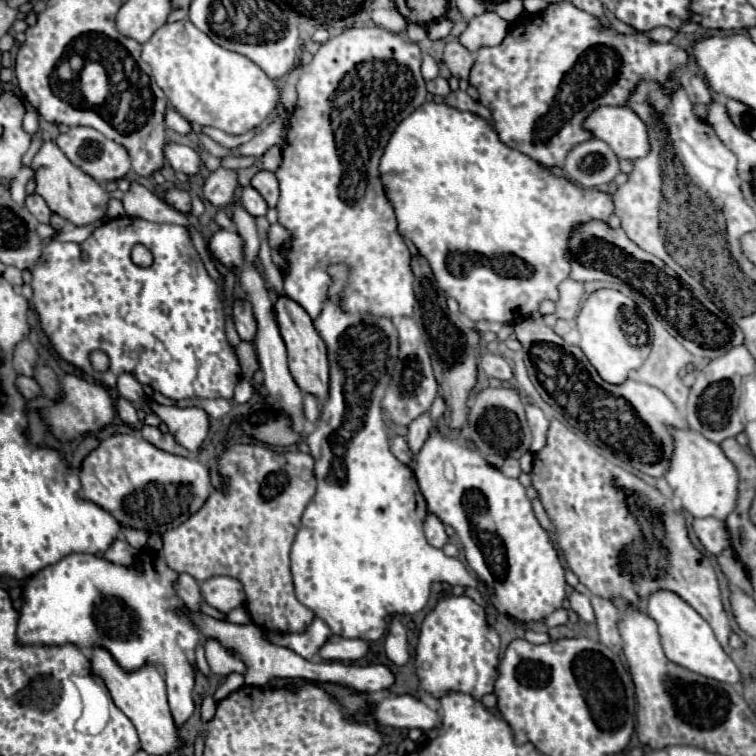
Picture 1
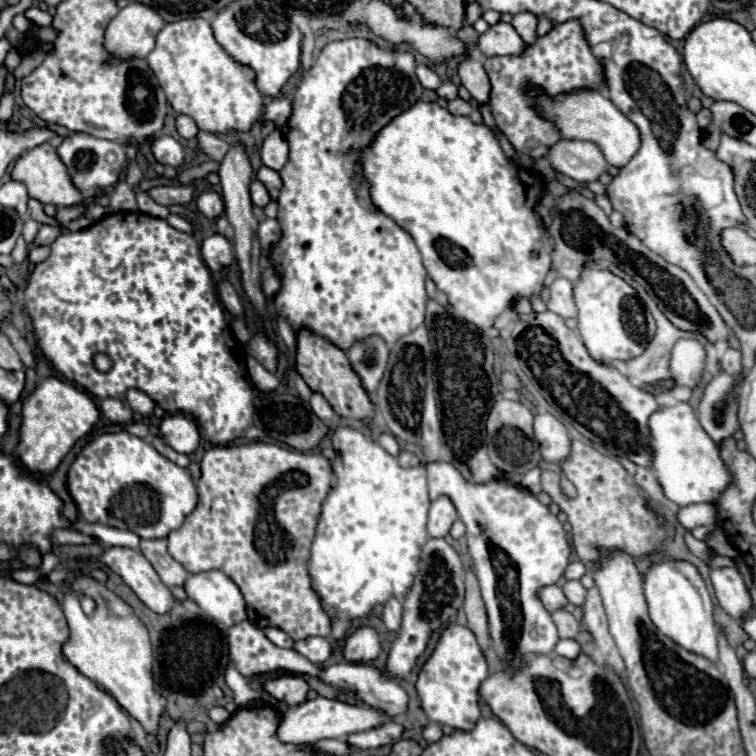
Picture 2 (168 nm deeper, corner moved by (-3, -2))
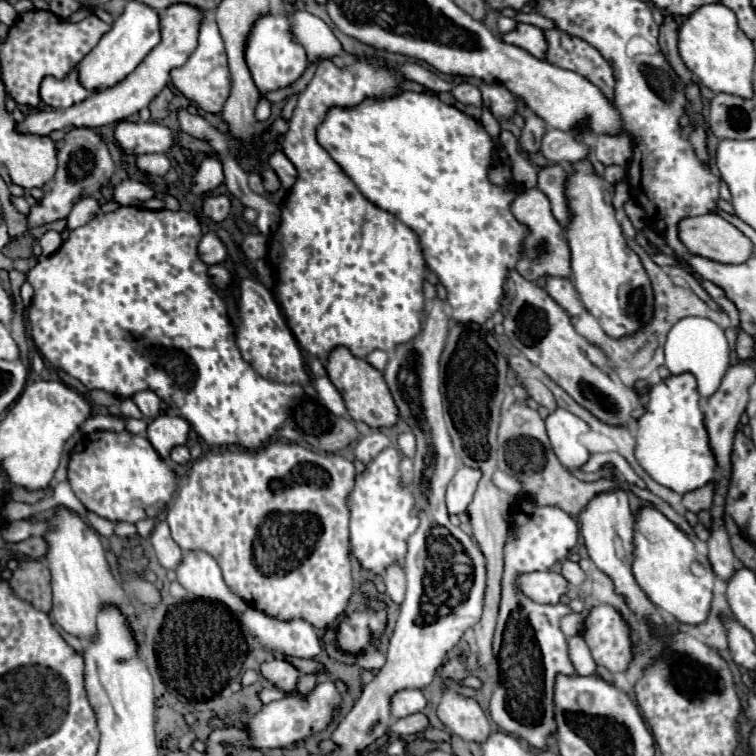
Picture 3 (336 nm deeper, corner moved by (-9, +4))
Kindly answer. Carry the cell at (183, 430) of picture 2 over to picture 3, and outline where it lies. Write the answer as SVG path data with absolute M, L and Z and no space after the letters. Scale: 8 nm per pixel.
M164 414L164 416L154 418L148 424L146 436L148 436L150 444L156 448L156 452L162 458L168 458L170 450L174 446L186 444L190 430L192 430L192 426L190 426L190 422L186 422L186 418Z

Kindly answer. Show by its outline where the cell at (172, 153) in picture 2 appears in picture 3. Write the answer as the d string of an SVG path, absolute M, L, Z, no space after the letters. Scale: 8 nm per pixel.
M118 122L114 136L126 154L166 154L174 146L172 130L156 122Z

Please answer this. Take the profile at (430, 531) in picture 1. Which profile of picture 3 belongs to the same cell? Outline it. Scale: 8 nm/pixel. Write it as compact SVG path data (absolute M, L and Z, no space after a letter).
M460 468L448 484L446 490L446 508L448 514L462 514L466 512L468 504L472 502L472 494L480 480L480 470L474 468Z

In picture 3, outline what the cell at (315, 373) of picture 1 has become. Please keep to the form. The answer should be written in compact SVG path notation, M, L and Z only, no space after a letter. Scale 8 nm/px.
M338 346L330 352L328 360L326 360L326 372L330 382L338 388L338 392L342 394L348 414L354 420L366 422L370 428L390 428L392 424L396 424L398 420L398 408L392 400L392 394L382 378L382 372L374 370L366 360L356 358L350 354L348 348Z

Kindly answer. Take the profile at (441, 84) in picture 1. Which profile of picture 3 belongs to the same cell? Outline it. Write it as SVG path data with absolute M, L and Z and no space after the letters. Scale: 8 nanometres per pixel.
M462 82L458 86L452 88L452 96L462 102L462 104L474 104L474 106L482 106L482 96L480 96L480 90L478 86L474 84L468 84L468 82Z

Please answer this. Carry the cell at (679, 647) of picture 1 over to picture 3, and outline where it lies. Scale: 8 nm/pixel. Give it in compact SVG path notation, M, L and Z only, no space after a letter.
M642 508L634 524L634 546L632 572L652 604L686 626L706 622L712 606L714 570L708 558L696 550L694 542L656 508Z

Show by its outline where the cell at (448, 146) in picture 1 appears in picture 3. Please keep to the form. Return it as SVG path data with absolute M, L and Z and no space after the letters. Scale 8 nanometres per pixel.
M404 92L396 98L384 98L384 100L364 100L362 104L358 104L356 108L330 108L330 112L326 114L326 120L318 126L318 142L320 146L340 164L340 168L352 178L352 182L358 186L358 190L378 208L392 212L398 220L402 220L406 226L410 226L422 244L422 252L426 258L426 264L430 266L430 270L440 278L442 286L448 290L448 302L452 306L452 318L458 322L476 322L476 324L484 324L488 318L492 318L494 312L498 312L502 308L502 298L504 298L504 282L506 282L506 274L510 270L516 268L518 258L522 258L522 242L526 240L526 234L530 232L526 226L522 226L514 214L510 212L510 206L516 198L516 192L506 190L504 186L492 184L488 178L488 170L490 166L496 162L498 158L498 144L496 140L484 130L484 126L466 116L464 112L456 110L454 106L444 104L442 100L438 100L438 96L428 96L428 94L420 94L420 92Z

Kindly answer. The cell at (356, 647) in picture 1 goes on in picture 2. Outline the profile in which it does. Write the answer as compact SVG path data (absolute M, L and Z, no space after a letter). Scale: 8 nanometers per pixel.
M310 636L306 640L298 640L294 642L294 650L300 652L304 658L308 658L314 664L322 664L324 660L330 658L332 654L332 644L328 638L320 638L320 636Z

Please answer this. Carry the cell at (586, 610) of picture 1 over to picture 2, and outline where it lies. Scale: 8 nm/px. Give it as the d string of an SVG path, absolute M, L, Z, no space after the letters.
M566 580L566 584L562 586L568 602L576 604L576 606L582 606L584 604L584 598L586 598L586 588L580 584L580 580Z

